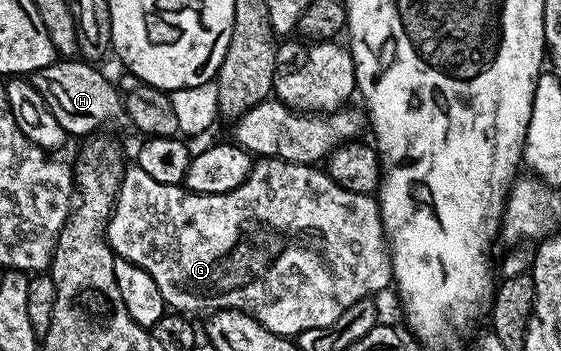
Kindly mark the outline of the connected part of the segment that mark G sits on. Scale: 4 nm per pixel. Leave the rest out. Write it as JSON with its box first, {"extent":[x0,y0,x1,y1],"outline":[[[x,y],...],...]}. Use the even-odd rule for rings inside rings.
{"extent":[105,158,392,314],"outline":[[[262,158],[251,167],[250,177],[244,181],[236,190],[225,192],[224,194],[212,194],[211,196],[202,196],[198,192],[187,192],[185,187],[176,184],[161,184],[156,182],[156,178],[148,178],[148,174],[144,174],[144,170],[140,170],[137,164],[130,165],[130,168],[121,173],[118,185],[118,193],[115,198],[113,209],[110,213],[109,223],[105,227],[106,241],[114,252],[115,257],[120,260],[132,262],[136,267],[142,269],[152,276],[152,282],[156,284],[161,298],[165,300],[167,307],[173,311],[184,314],[184,306],[192,304],[188,300],[196,300],[200,298],[202,302],[210,300],[218,300],[226,294],[232,294],[236,290],[244,288],[244,282],[248,280],[250,288],[252,288],[252,278],[256,278],[260,272],[264,270],[272,270],[274,264],[288,252],[302,252],[312,256],[316,262],[320,262],[320,266],[304,266],[304,272],[308,276],[314,276],[316,280],[322,276],[318,276],[318,272],[328,272],[330,276],[334,276],[336,280],[340,280],[338,284],[342,284],[344,292],[340,292],[338,300],[340,306],[352,306],[354,303],[373,297],[375,293],[382,289],[389,289],[392,284],[392,265],[390,263],[390,253],[388,251],[388,237],[385,228],[382,227],[382,213],[378,210],[378,201],[373,195],[365,192],[353,192],[352,190],[343,190],[336,182],[332,182],[332,178],[327,176],[321,167],[311,166],[309,164],[293,164],[287,160],[276,160],[273,158]]]}

